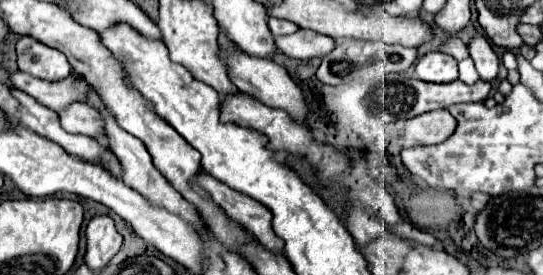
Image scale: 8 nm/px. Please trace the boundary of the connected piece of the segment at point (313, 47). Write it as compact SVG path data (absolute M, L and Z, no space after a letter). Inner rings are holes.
M297 30L295 34L279 36L275 38L277 48L287 54L289 58L299 58L299 60L309 60L315 56L325 56L335 48L335 40L311 30Z

